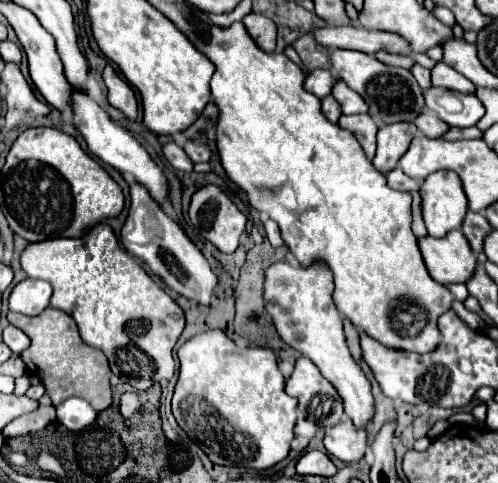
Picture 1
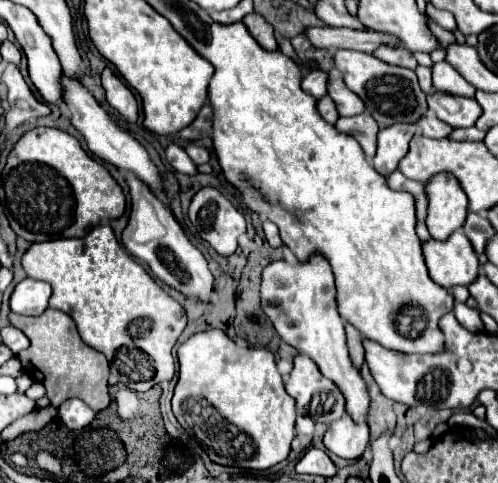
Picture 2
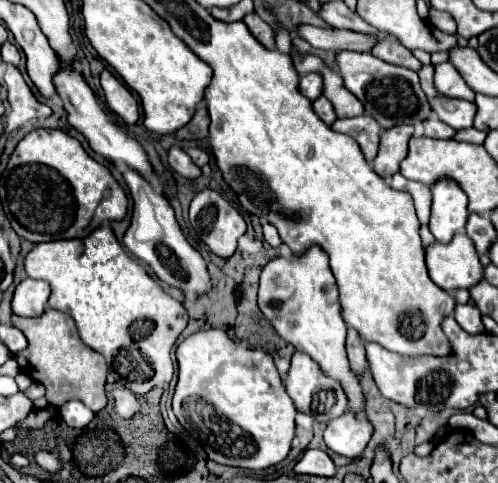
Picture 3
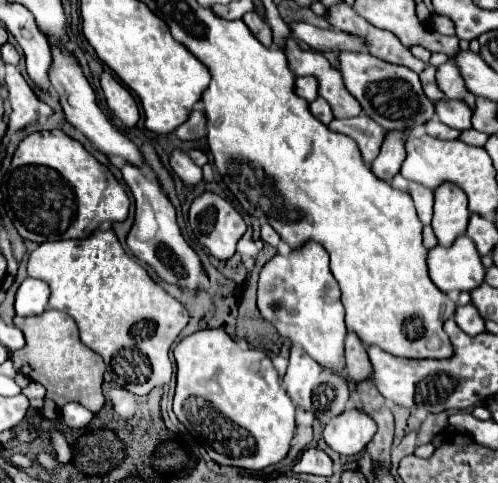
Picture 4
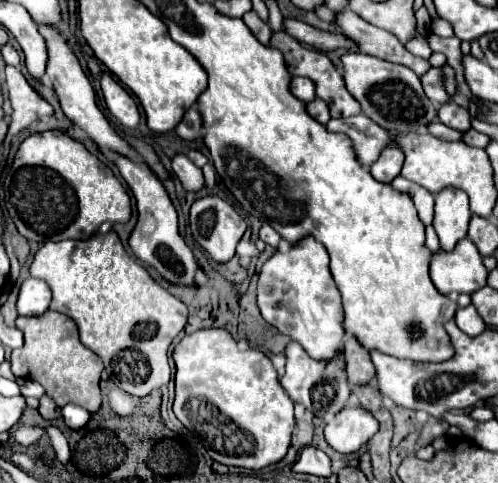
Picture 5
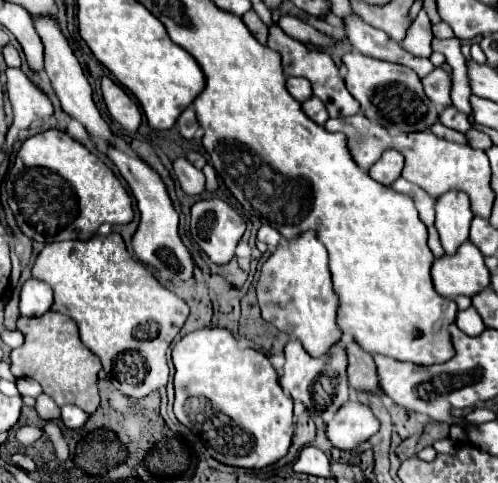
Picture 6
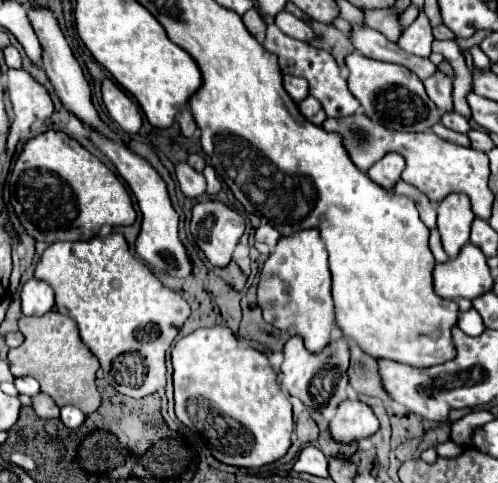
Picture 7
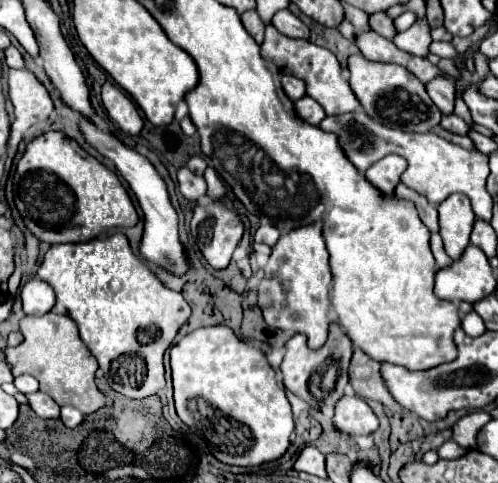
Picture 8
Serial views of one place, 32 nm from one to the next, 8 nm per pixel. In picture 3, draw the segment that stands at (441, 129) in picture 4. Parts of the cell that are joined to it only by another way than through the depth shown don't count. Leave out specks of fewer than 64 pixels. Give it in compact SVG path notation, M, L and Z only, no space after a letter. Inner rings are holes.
M436 116L426 118L426 120L422 122L422 126L424 126L424 136L428 136L428 138L452 138L454 132L456 132L456 130L450 128L448 124L440 122Z

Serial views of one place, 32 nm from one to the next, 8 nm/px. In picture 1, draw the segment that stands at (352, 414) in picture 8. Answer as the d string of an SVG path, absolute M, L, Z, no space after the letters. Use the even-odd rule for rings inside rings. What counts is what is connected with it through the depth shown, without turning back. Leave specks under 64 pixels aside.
M344 418L340 424L328 428L326 438L324 438L326 450L334 458L338 458L338 460L342 460L346 464L362 460L362 456L366 452L366 442L368 442L366 430L360 432L352 424L352 420L348 420L348 418Z

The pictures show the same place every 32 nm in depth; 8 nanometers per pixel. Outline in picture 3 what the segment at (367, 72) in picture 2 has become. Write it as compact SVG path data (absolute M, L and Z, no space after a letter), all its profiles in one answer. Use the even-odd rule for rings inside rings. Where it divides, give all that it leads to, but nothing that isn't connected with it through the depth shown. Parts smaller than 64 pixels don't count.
M352 50L338 52L336 64L338 64L338 72L344 78L346 88L354 96L358 96L358 100L364 104L366 112L382 128L392 128L398 124L418 124L430 116L428 98L422 92L418 76L414 70L408 70L402 66L392 66L392 64L372 56L372 54L352 52Z

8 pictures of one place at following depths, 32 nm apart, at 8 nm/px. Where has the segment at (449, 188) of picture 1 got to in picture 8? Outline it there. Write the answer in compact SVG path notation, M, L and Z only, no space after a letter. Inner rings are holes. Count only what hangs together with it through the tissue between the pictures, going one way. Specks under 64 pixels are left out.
M452 194L438 204L440 236L444 240L444 250L452 260L458 260L460 252L464 252L464 248L470 244L474 220L476 216L470 200L464 194Z

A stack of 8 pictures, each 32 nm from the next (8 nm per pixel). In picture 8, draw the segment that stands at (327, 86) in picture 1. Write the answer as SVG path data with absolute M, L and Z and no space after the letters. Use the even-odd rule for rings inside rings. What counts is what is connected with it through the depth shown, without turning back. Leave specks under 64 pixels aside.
M284 74L284 76L282 76L282 88L284 88L284 92L288 94L288 98L294 100L294 102L306 96L306 84L304 84L304 80L300 80L300 78L296 78L296 76Z

